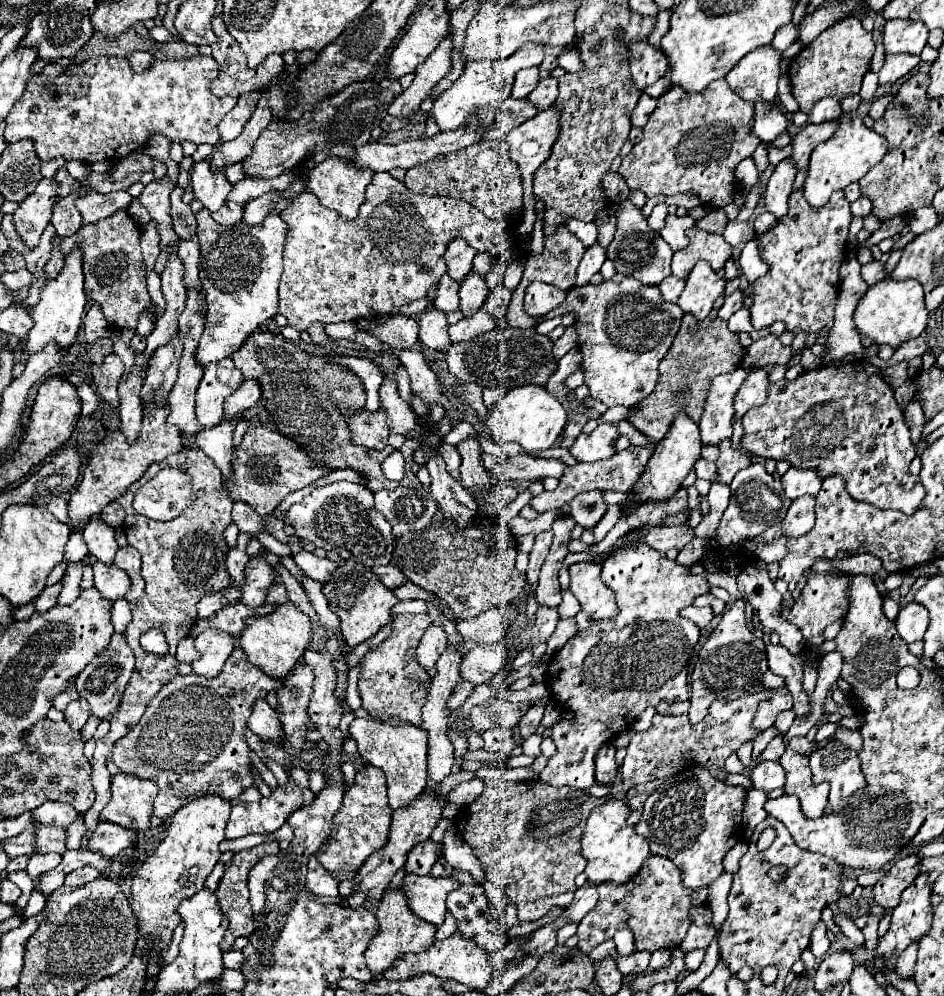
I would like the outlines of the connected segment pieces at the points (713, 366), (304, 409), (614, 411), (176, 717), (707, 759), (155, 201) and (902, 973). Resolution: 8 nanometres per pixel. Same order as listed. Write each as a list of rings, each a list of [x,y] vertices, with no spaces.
[[[684,319],[670,351],[660,363],[658,387],[638,405],[640,413],[636,413],[630,423],[656,443],[662,441],[670,431],[676,413],[686,413],[694,423],[698,423],[714,377],[736,371],[744,355],[746,349],[738,341],[738,335],[728,329],[728,325],[700,325],[696,321],[692,323],[692,319]]]
[[[254,331],[246,339],[246,343],[232,355],[232,361],[242,371],[244,379],[258,379],[262,387],[262,405],[268,411],[276,431],[296,441],[306,451],[312,463],[322,463],[332,471],[354,469],[362,475],[364,487],[372,493],[396,487],[414,489],[420,485],[418,477],[412,473],[414,451],[422,447],[420,439],[406,439],[406,443],[402,445],[402,455],[406,459],[406,475],[398,483],[388,481],[386,477],[382,477],[380,471],[380,463],[386,455],[394,451],[394,447],[388,445],[382,451],[366,451],[366,447],[354,447],[350,443],[346,415],[350,415],[350,411],[362,411],[366,403],[364,383],[350,367],[330,361],[328,355],[306,353],[294,343],[264,331]]]
[[[608,407],[608,411],[604,415],[600,415],[596,421],[598,423],[614,423],[614,421],[626,419],[626,415],[628,415],[626,407]]]
[[[236,647],[216,679],[178,675],[166,683],[150,701],[132,731],[114,743],[112,761],[122,773],[138,775],[158,783],[160,793],[154,815],[172,817],[186,801],[198,795],[218,795],[226,801],[238,799],[244,789],[256,787],[250,769],[250,747],[244,737],[250,709],[258,699],[276,693],[286,679],[274,679],[252,667],[246,653]]]
[[[750,689],[742,697],[724,703],[724,701],[714,701],[710,707],[710,713],[696,725],[689,722],[688,713],[682,715],[654,715],[652,727],[648,731],[636,733],[628,745],[626,759],[622,763],[622,787],[628,799],[630,815],[628,823],[636,825],[646,797],[654,791],[652,781],[654,779],[666,779],[686,767],[686,763],[700,763],[710,771],[712,777],[724,781],[726,769],[724,761],[728,759],[730,753],[736,753],[738,747],[744,741],[750,741],[758,731],[752,729],[752,719],[756,713],[756,707],[762,699],[768,699],[770,695],[760,689]]]
[[[166,177],[164,181],[152,181],[144,187],[142,195],[138,197],[140,205],[150,213],[154,221],[158,221],[160,231],[160,245],[162,249],[168,249],[176,241],[176,233],[172,229],[170,219],[170,193],[174,189],[174,183]]]
[[[918,944],[911,945],[901,955],[896,964],[896,973],[902,978],[912,978],[917,960]]]

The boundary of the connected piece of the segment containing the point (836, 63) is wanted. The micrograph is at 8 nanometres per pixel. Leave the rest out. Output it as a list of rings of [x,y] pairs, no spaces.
[[[846,17],[836,25],[822,31],[808,47],[804,47],[790,63],[790,83],[792,95],[800,105],[800,111],[808,113],[814,103],[818,103],[824,95],[836,97],[842,101],[846,95],[856,95],[860,91],[860,83],[864,73],[870,69],[870,59],[874,55],[874,41],[862,29],[858,17]]]

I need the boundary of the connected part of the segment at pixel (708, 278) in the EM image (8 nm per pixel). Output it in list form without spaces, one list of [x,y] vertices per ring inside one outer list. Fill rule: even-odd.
[[[698,261],[698,263],[694,265],[694,269],[690,271],[688,279],[686,279],[686,289],[682,291],[682,295],[680,295],[680,299],[678,299],[678,305],[680,305],[680,309],[682,309],[684,313],[692,313],[696,319],[704,319],[704,317],[708,317],[710,309],[714,307],[714,301],[722,295],[724,285],[726,285],[726,281],[714,273],[714,269],[710,267],[710,263]]]

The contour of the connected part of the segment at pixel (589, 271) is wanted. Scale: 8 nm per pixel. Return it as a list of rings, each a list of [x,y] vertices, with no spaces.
[[[598,243],[592,245],[592,247],[588,247],[586,253],[584,253],[584,257],[582,257],[582,261],[580,261],[580,267],[576,271],[574,287],[588,285],[590,277],[600,271],[600,267],[602,267],[604,261],[606,261],[606,251],[602,251],[602,247]]]

